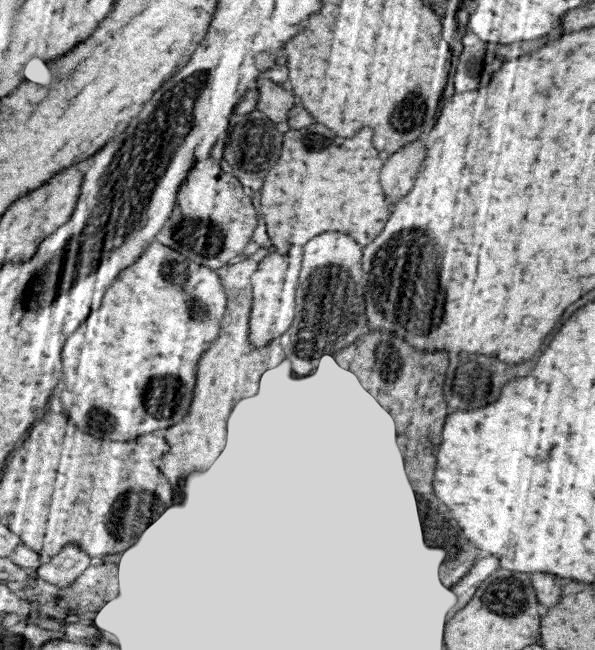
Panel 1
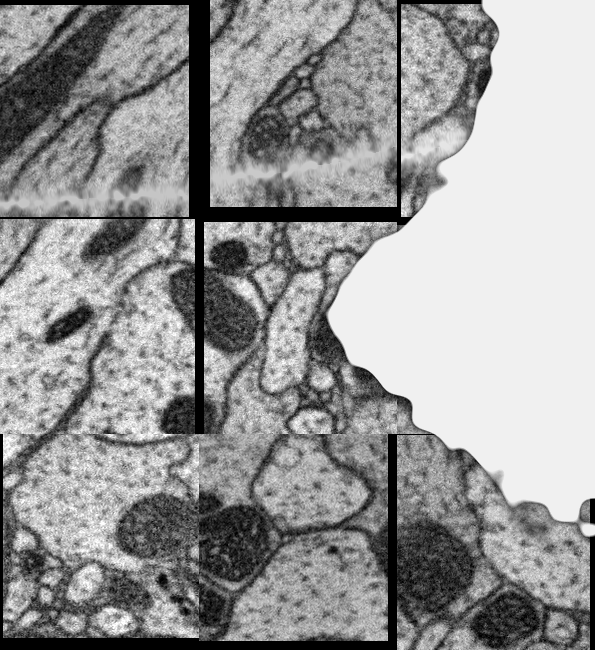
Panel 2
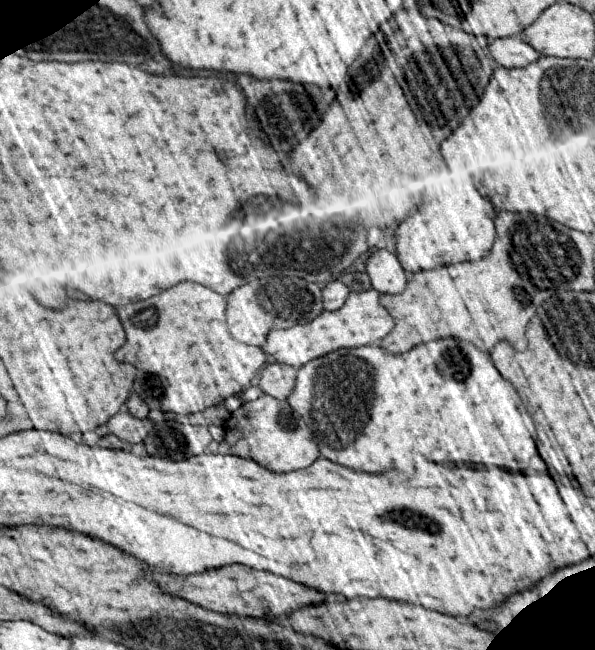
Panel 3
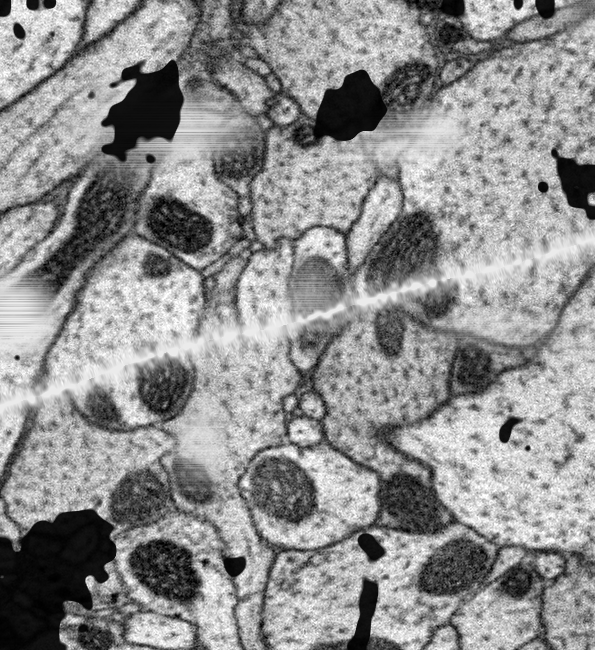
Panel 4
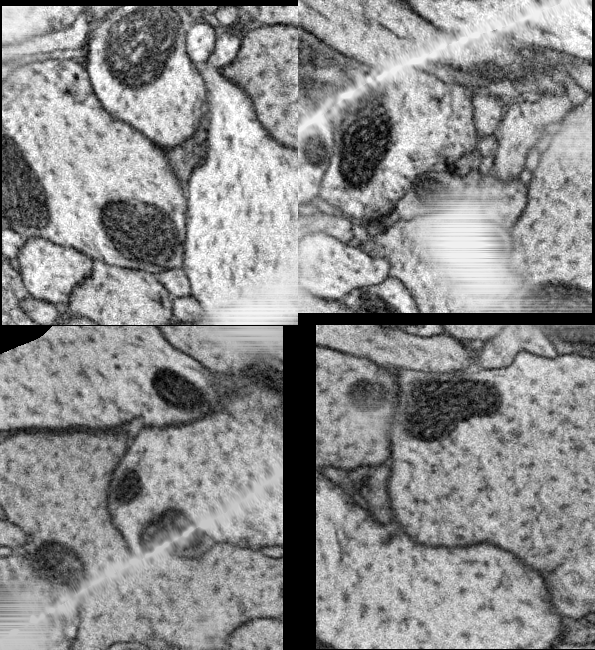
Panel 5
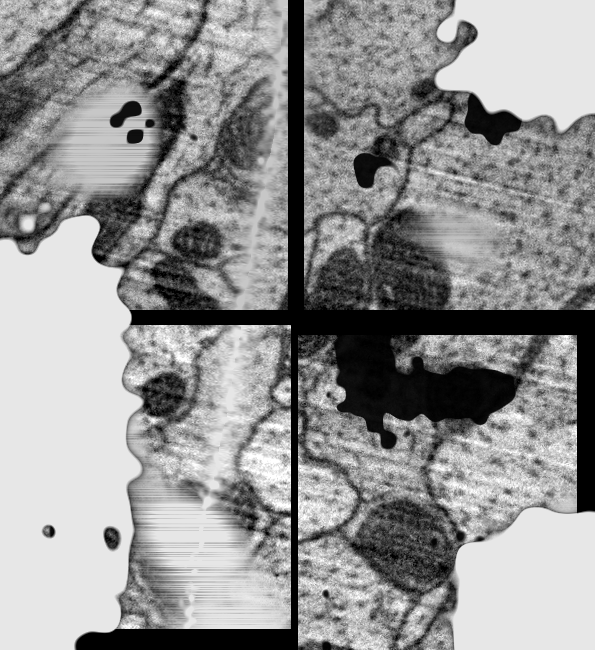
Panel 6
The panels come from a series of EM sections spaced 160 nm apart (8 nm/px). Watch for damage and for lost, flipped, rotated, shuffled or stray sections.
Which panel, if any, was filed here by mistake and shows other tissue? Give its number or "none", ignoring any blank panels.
none

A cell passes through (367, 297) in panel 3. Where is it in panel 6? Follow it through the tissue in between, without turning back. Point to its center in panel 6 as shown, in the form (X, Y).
(272, 270)

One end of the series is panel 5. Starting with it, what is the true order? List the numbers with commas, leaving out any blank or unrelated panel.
5, 4, 1, 6, 2, 3

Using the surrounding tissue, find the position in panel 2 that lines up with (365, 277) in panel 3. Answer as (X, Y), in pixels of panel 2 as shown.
(320, 401)

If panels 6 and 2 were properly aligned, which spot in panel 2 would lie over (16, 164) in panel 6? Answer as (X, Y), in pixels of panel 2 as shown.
(10, 175)

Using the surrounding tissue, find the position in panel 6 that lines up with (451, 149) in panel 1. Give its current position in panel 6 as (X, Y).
(458, 123)

